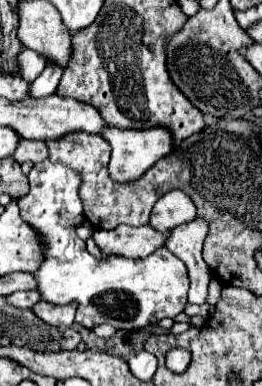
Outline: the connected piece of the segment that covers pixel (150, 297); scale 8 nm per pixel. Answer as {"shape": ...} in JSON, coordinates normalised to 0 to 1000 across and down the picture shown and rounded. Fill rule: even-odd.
{"shape":[[[168,415],[130,425],[130,435],[107,451],[107,466],[115,466],[115,497],[69,513],[69,534],[76,534],[84,570],[130,591],[130,601],[153,611],[168,632],[168,674],[153,694],[122,710],[145,736],[137,751],[153,756],[168,782],[191,782],[214,793],[298,782],[290,834],[336,855],[351,855],[374,839],[427,839],[450,855],[527,855],[527,850],[595,839],[618,824],[664,824],[702,803],[725,731],[718,731],[710,689],[695,684],[687,668],[672,668],[664,658],[641,658],[641,648],[626,642],[603,642],[565,668],[534,668],[534,674],[504,674],[504,668],[366,674],[359,663],[336,658],[328,627],[313,627],[290,611],[290,591],[313,580],[313,570],[328,570],[313,554],[313,523],[298,508],[305,456],[282,440],[260,440],[260,430],[244,425],[198,425],[191,415]],[[412,756],[443,762],[443,788],[397,782],[397,767]]]}

